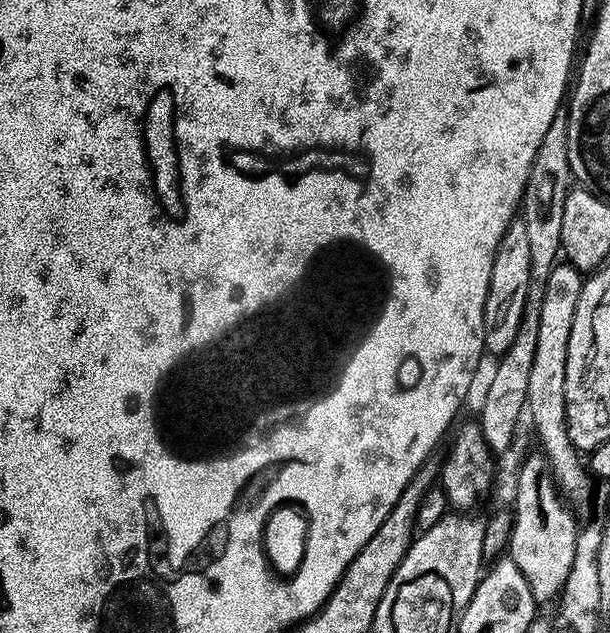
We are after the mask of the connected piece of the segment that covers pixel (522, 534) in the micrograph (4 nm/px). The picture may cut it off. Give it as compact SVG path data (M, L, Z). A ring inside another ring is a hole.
M544 455L527 457L521 464L521 473L517 476L517 493L511 505L513 529L509 536L507 556L515 562L515 566L519 566L519 574L527 578L533 599L541 606L545 606L548 600L556 601L562 595L575 559L579 521L573 517L568 506Z

